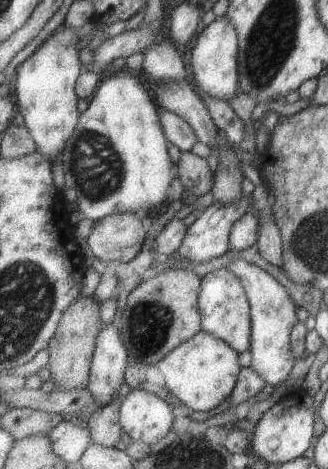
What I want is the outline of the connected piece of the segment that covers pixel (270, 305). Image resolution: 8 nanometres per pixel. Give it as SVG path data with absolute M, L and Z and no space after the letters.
M232 254L232 261L226 266L240 281L249 304L251 324L250 346L251 361L249 367L265 382L278 385L290 378L289 372L294 364L289 343L289 334L296 321L302 316L301 310L294 304L287 290L270 274Z

